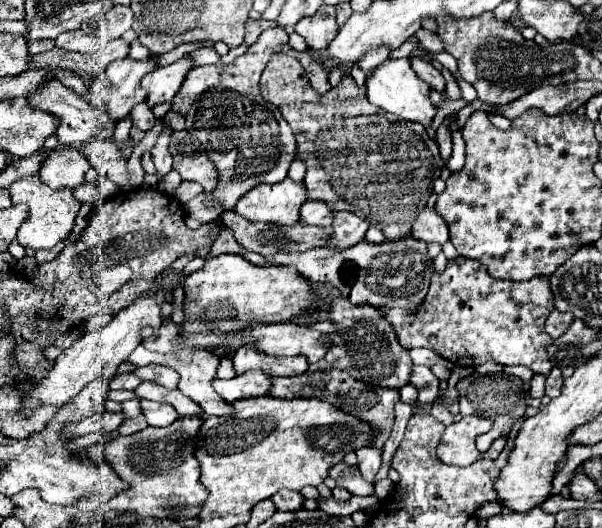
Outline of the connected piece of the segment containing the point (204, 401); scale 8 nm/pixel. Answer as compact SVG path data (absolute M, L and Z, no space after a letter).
M140 343L133 353L131 353L128 361L136 366L146 366L151 363L157 363L175 369L175 371L181 375L181 379L179 379L179 391L181 391L183 395L187 395L191 401L195 401L195 403L203 409L203 413L209 415L209 417L211 417L211 415L223 417L223 415L231 415L231 413L233 413L233 407L231 407L225 399L221 399L221 397L217 395L217 391L213 389L213 385L211 385L213 379L217 377L219 357L213 355L213 353L209 353L209 351L173 351L173 353L163 355L145 349L143 344Z

